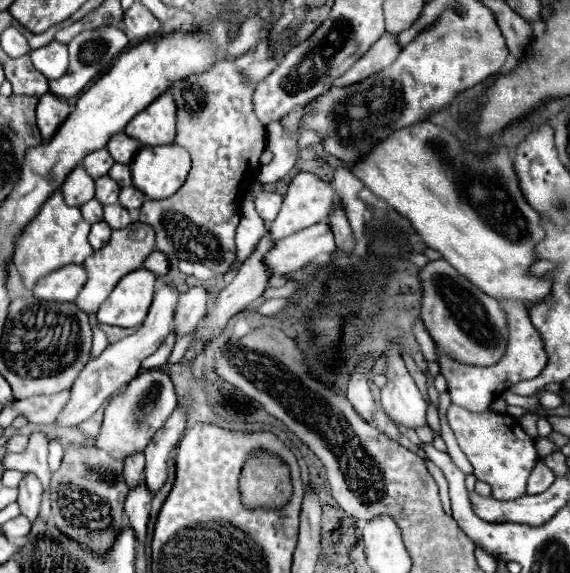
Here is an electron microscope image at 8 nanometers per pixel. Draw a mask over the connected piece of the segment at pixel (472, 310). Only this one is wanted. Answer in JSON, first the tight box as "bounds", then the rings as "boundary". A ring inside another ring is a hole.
{"bounds":[420,259,508,367],"boundary":[[[444,259],[428,263],[422,269],[420,279],[424,285],[422,321],[438,349],[458,363],[478,367],[496,365],[496,361],[504,357],[508,345],[508,321],[500,303],[472,287],[472,283],[466,277],[460,277]]]}

